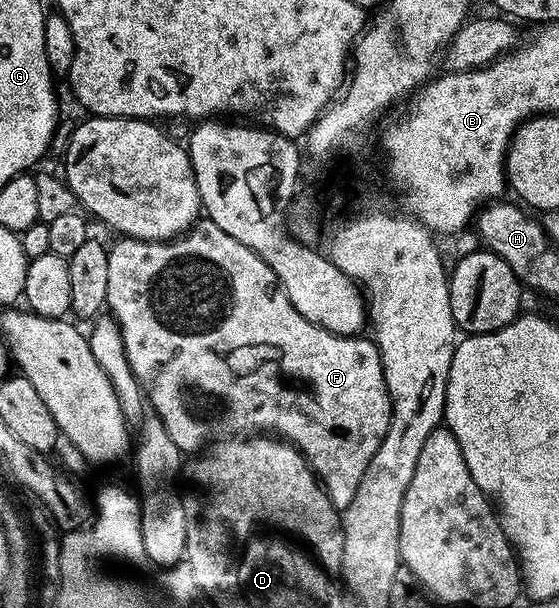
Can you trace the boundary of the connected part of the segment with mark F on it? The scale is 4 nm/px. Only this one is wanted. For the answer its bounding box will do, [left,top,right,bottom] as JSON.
[106,217,391,509]

